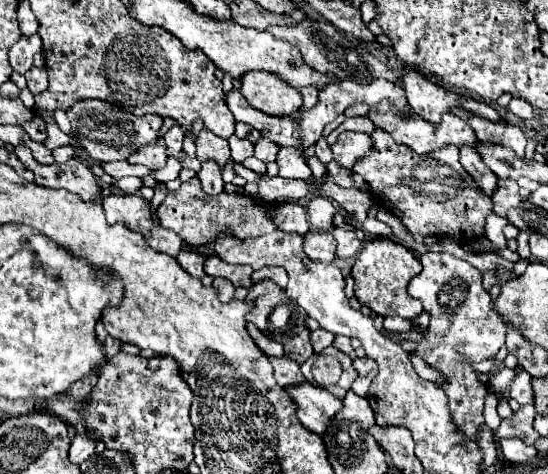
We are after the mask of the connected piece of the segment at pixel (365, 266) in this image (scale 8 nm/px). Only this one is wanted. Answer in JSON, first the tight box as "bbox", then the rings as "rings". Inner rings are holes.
{"bbox":[351,238,423,320],"rings":[[[389,238],[371,240],[361,250],[351,270],[351,276],[355,280],[355,296],[363,306],[369,306],[375,314],[381,316],[397,314],[401,318],[415,320],[423,312],[423,306],[413,296],[409,296],[407,284],[419,272],[421,272],[421,262],[411,248],[405,248]]]}

